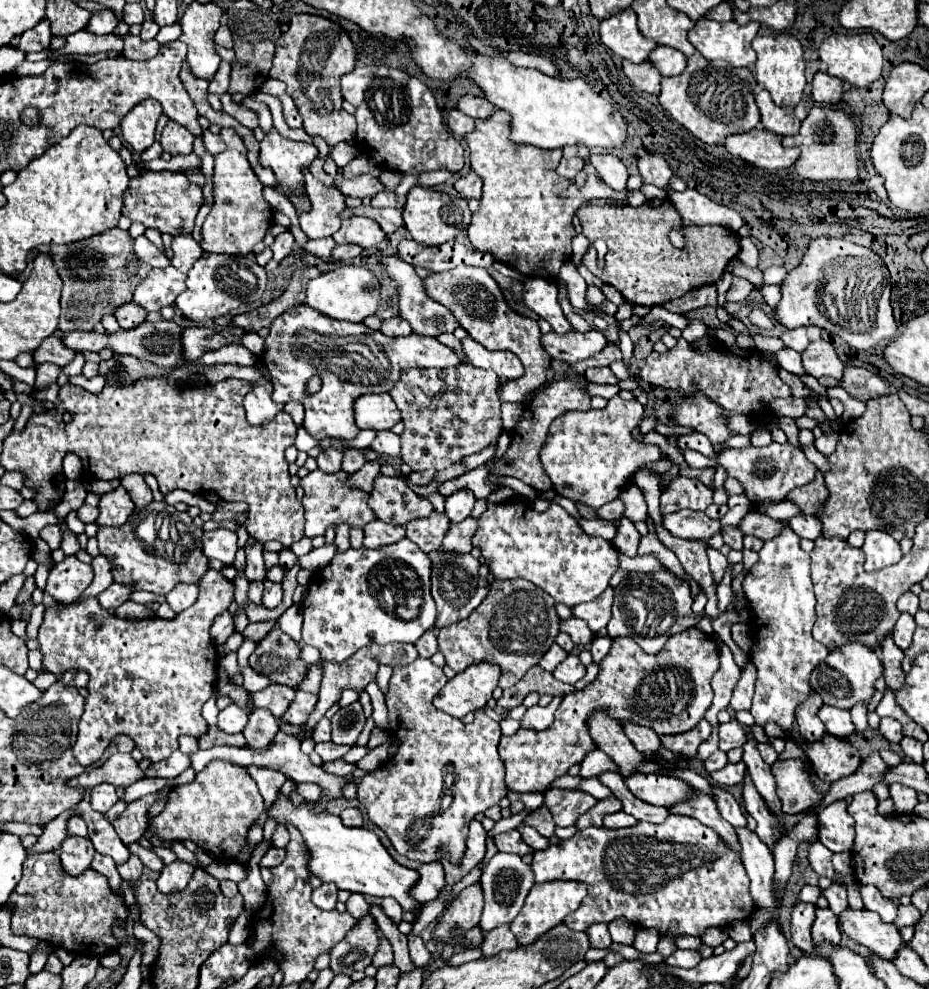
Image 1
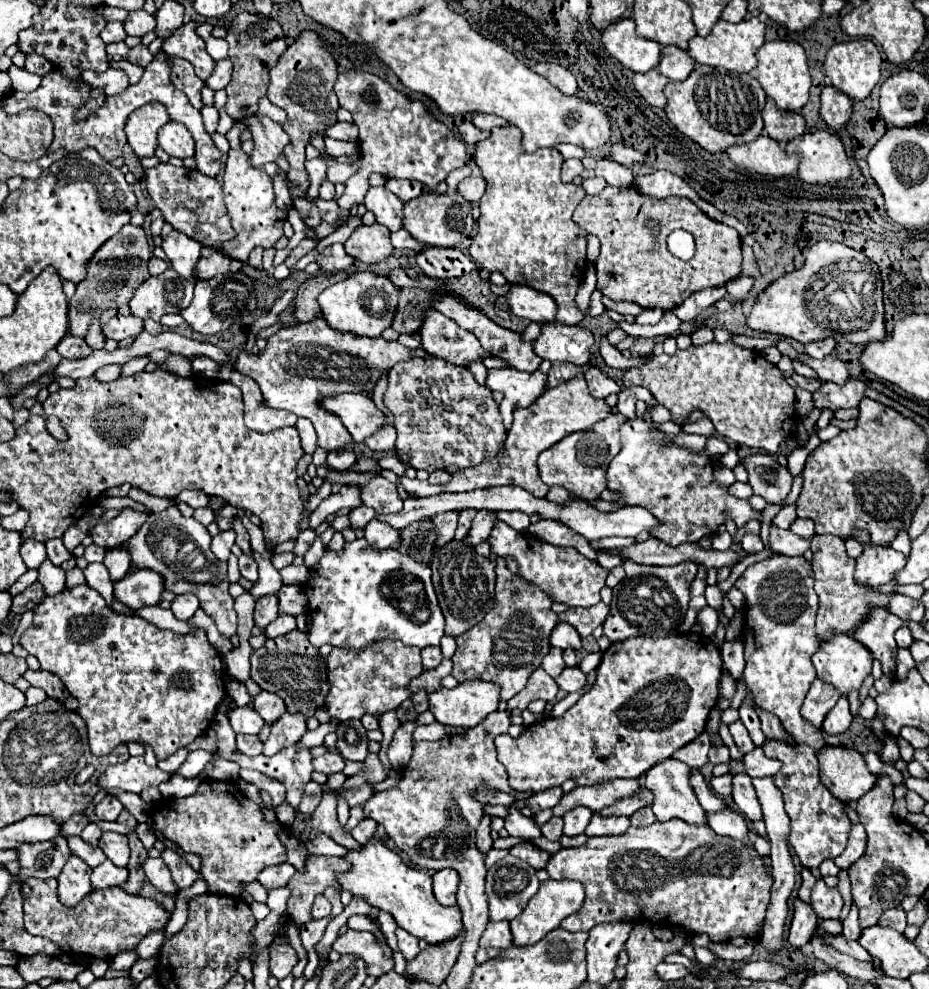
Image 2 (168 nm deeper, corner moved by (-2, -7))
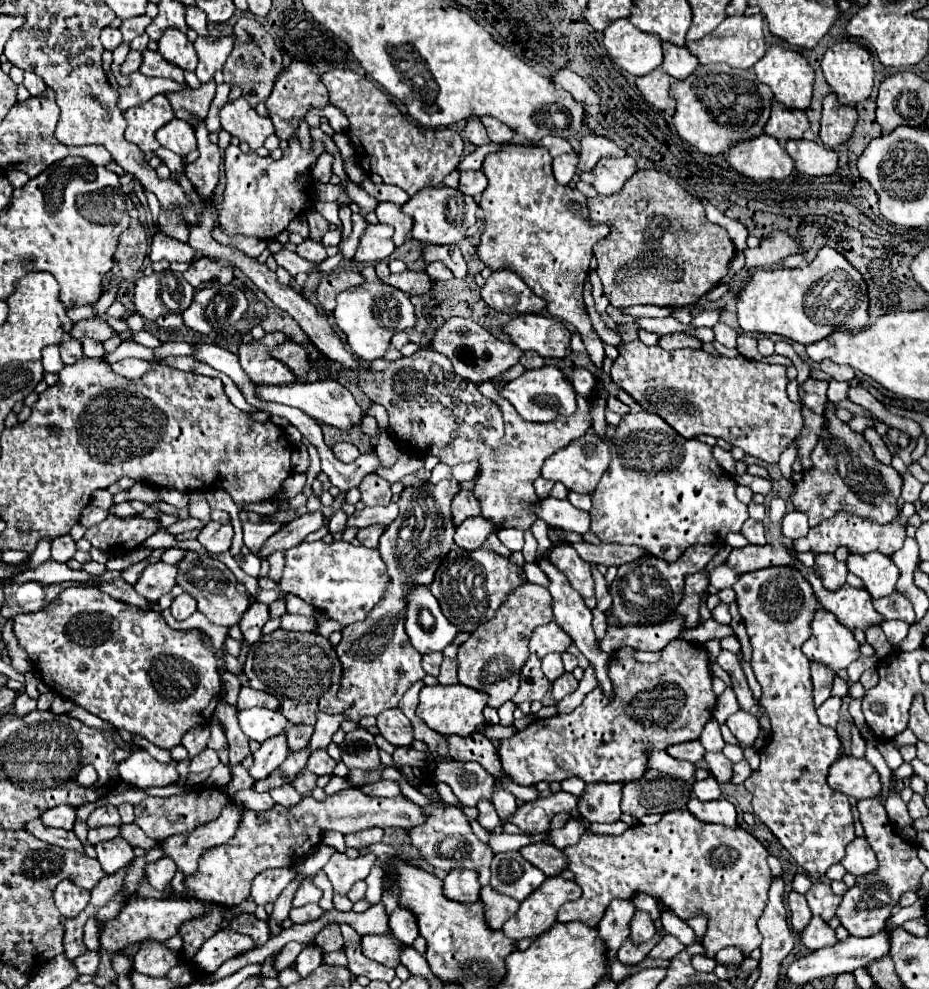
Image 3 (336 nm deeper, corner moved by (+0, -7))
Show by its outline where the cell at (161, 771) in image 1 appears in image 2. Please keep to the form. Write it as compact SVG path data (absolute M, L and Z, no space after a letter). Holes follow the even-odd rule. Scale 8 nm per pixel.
M206 750L190 752L188 754L188 760L180 766L178 774L182 774L184 778L196 778L212 758L214 758L214 754L212 752L206 752Z

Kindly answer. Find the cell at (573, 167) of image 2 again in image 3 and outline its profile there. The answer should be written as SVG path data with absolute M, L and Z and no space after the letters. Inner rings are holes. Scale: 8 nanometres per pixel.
M576 152L562 154L562 156L554 158L552 168L554 168L554 178L558 180L558 184L568 184L576 174L576 166L578 166L578 154Z

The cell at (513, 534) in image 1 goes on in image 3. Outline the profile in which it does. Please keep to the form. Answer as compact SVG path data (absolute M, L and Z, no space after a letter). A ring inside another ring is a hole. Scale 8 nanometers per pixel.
M558 544L550 550L548 560L568 578L570 586L578 590L582 598L594 596L594 578L590 574L590 564L580 560L570 544Z

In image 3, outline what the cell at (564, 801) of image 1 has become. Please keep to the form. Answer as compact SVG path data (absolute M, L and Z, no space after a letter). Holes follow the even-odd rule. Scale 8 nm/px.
M576 814L576 816L572 816L560 830L552 830L550 836L552 836L552 844L554 844L556 848L564 850L566 846L574 846L584 832L586 832L586 826L584 826L584 822L582 822L582 816Z

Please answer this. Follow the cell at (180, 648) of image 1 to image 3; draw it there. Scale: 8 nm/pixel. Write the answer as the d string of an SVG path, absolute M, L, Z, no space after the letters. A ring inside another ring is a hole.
M66 588L46 608L20 614L14 618L12 632L18 644L28 652L34 668L56 694L70 698L90 714L108 720L118 730L128 730L150 740L162 750L172 750L182 736L200 726L210 724L216 704L222 696L220 670L214 654L200 638L199 629L172 630L160 612L138 610L110 598L98 588Z

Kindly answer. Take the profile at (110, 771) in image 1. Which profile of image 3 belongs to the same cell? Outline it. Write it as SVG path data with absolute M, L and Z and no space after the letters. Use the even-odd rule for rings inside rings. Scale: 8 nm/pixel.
M136 750L128 760L118 764L118 778L120 782L126 782L138 788L170 786L178 780L178 772L174 766L176 762L160 764L146 750Z

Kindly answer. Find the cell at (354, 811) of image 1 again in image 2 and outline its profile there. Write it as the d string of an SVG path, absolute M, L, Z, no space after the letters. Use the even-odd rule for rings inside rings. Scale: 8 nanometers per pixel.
M364 818L350 834L352 834L352 838L358 842L358 844L366 844L372 836L374 836L374 832L376 832L376 822L374 820L370 820L370 818Z

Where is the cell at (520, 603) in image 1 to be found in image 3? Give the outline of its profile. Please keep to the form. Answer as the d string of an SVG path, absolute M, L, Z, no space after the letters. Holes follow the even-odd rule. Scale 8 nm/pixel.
M524 582L522 586L508 592L506 600L500 604L496 616L480 624L470 638L458 648L458 680L464 686L486 692L488 706L500 708L504 702L512 700L518 692L520 670L530 656L532 632L552 620L552 596L548 588Z

